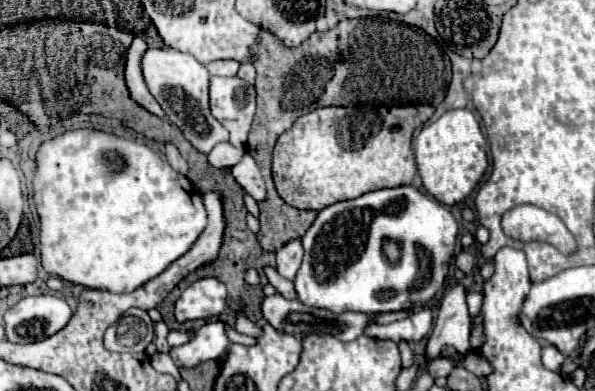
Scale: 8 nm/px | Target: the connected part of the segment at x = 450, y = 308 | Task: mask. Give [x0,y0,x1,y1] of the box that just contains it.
[427,285,471,361]

